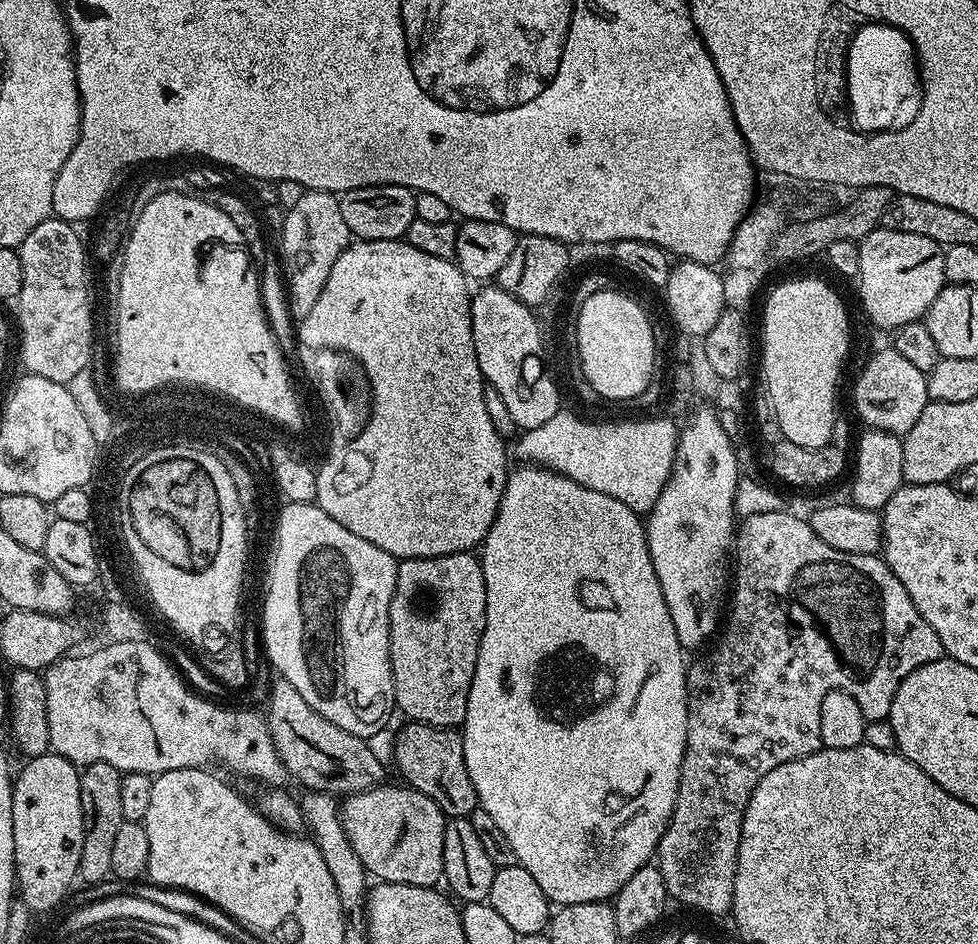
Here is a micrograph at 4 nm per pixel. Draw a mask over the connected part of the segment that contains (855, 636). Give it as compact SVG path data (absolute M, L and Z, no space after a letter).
M788 511L754 514L739 521L738 531L734 536L734 587L730 592L732 617L729 620L727 617L719 633L720 641L716 645L713 643L705 656L700 656L688 664L688 741L682 758L676 809L660 839L658 867L669 897L673 901L677 900L688 908L697 908L708 916L720 916L723 912L724 915L731 913L734 874L738 866L738 842L742 838L742 818L754 786L758 786L758 782L766 778L766 774L770 774L774 766L806 758L806 754L814 754L822 747L822 698L826 698L828 692L845 692L854 697L858 706L862 706L865 721L887 721L894 694L898 694L898 686L902 686L904 679L914 670L918 670L918 666L934 662L945 655L938 634L934 634L934 626L930 626L930 622L926 622L926 618L918 614L918 606L914 606L910 594L906 594L906 586L898 582L890 566L885 564L879 555L863 556L834 550L834 546L826 546L826 542L822 542L822 538L814 534L811 523L805 517L803 520L802 517Z

